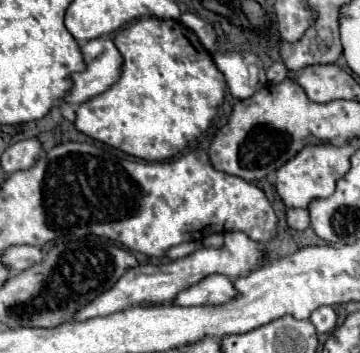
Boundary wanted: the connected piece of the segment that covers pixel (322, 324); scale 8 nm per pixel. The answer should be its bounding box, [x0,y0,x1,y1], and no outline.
[310,305,336,333]

